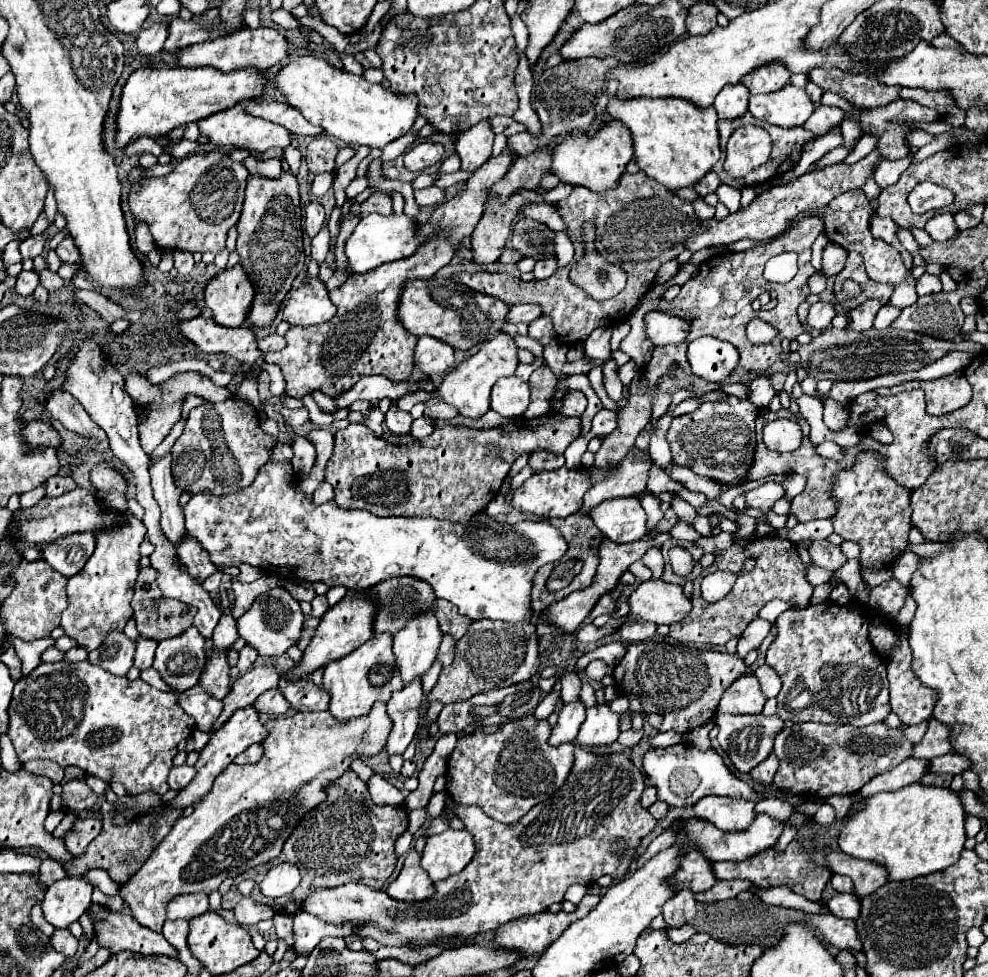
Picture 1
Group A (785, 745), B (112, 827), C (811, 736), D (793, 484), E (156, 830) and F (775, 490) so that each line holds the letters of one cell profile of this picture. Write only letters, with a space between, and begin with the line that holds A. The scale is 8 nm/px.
A C
B E
D
F

